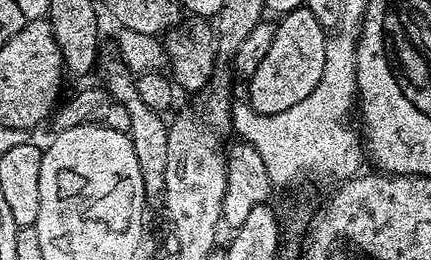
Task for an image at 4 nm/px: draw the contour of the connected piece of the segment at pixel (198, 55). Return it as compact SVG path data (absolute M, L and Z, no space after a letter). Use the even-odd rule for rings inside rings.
M187 16L172 29L163 34L162 42L157 36L137 33L135 30L121 28L118 32L117 52L125 62L127 68L136 75L148 72L161 72L168 63L170 55L170 72L173 82L182 90L197 93L206 87L210 78L215 74L215 61L218 61L217 38L213 24L205 16ZM210 23L210 24L209 24ZM167 52L167 53L166 53Z

